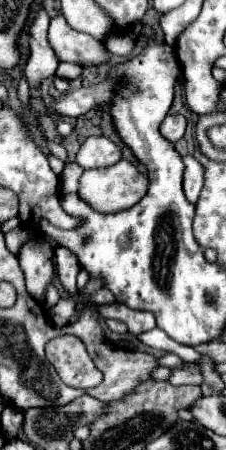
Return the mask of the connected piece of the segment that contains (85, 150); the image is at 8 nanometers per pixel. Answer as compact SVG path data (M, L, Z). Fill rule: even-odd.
M88 137L78 155L76 155L76 163L82 169L102 169L102 167L110 167L120 159L118 147L106 139L106 137Z

